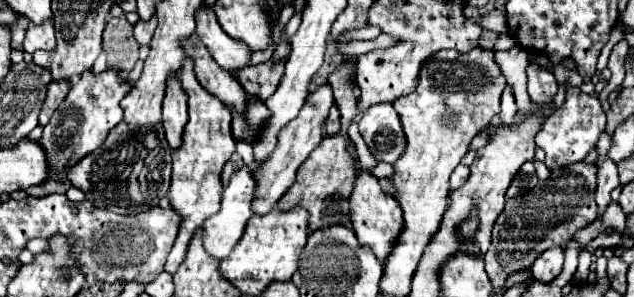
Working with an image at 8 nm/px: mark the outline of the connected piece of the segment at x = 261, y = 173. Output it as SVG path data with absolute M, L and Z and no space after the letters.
M322 85L316 91L312 91L308 95L300 115L280 129L278 145L276 145L274 153L270 153L270 157L266 157L266 161L262 161L262 165L254 165L254 177L258 179L258 197L254 199L256 215L266 215L268 211L272 211L276 201L286 193L286 189L290 189L290 185L294 185L298 167L310 157L310 153L324 139L322 137L322 121L328 117L328 109L332 107L332 103L334 103L334 97L332 97L330 85Z

